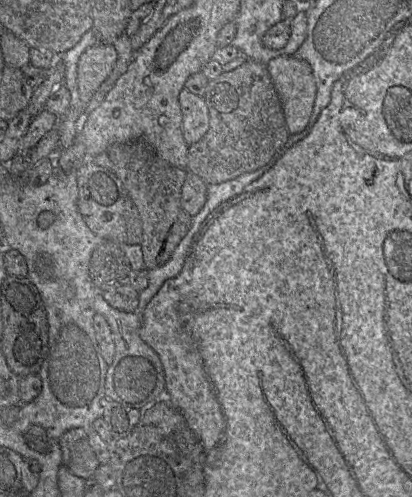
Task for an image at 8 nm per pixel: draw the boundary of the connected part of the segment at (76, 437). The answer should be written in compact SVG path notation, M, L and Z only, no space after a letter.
M83 428L66 431L59 439L59 445L62 451L62 464L74 475L85 480L93 476L100 463Z

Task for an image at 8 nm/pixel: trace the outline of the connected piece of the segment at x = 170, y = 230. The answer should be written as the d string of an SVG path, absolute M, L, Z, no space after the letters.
M144 141L115 143L106 152L114 164L113 171L128 190L141 217L143 232L140 244L146 269L160 267L170 259L191 227L192 216L181 206L182 187L188 170L167 163Z

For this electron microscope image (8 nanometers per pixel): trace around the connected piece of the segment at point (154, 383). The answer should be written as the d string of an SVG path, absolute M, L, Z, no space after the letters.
M100 289L94 306L96 313L102 314L108 321L115 343L114 360L106 374L105 396L136 409L141 409L155 400L159 401L160 397L166 393L165 374L158 354L139 335L142 315L114 308L104 299Z

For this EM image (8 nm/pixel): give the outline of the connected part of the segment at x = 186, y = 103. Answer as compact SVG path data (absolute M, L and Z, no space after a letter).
M186 88L180 92L179 103L182 111L182 131L190 146L201 140L209 129L210 115L204 96L199 96Z

